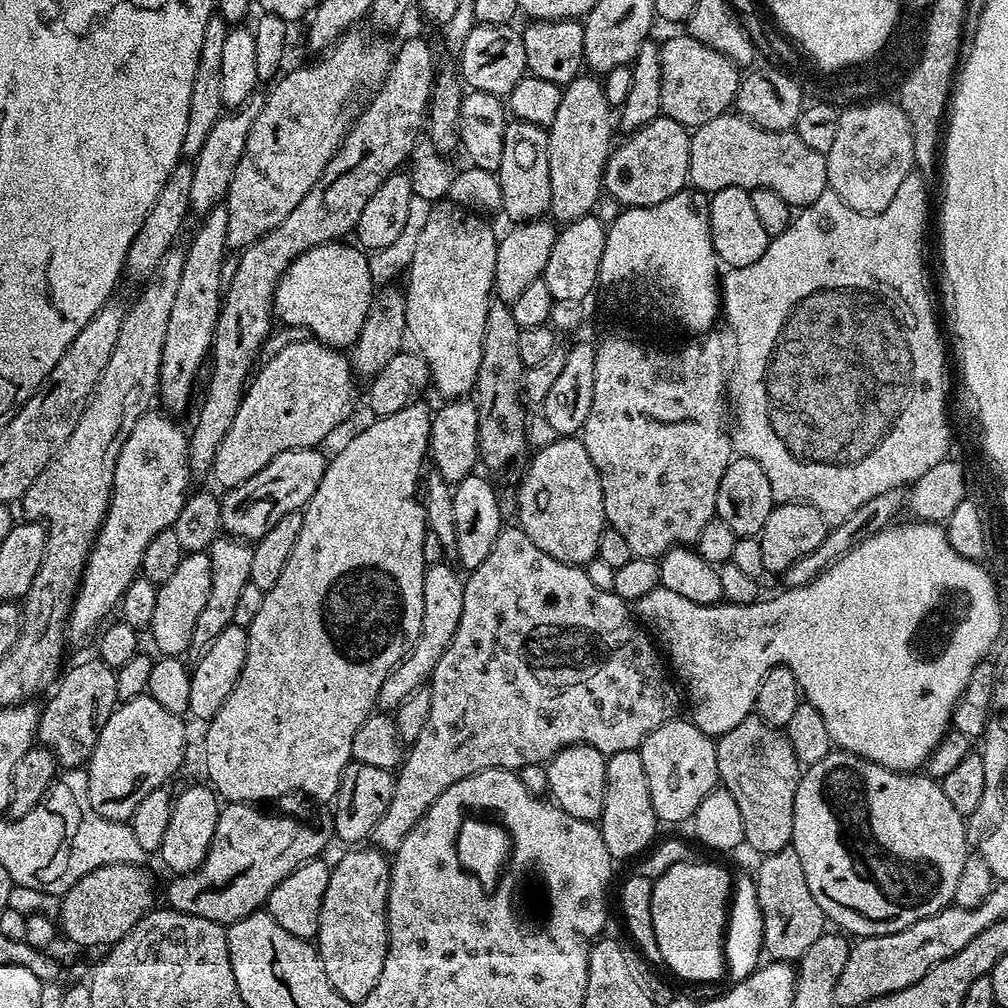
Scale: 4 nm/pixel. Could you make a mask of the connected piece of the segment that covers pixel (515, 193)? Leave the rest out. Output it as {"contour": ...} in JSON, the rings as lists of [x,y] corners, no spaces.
{"contour":[[[513,119],[504,125],[504,145],[502,146],[502,166],[498,173],[501,184],[503,215],[509,216],[509,221],[523,222],[539,220],[548,212],[550,206],[550,162],[548,161],[547,131],[530,122]]]}

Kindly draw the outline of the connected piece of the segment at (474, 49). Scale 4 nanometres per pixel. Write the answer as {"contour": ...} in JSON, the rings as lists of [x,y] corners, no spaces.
{"contour":[[[477,24],[470,30],[466,42],[458,49],[458,72],[471,91],[507,98],[528,72],[524,37],[514,29],[512,24]]]}

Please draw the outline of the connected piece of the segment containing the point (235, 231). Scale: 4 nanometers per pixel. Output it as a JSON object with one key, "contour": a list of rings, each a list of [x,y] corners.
{"contour":[[[353,26],[349,28],[347,32],[342,33],[342,35],[336,39],[335,44],[333,44],[331,48],[327,49],[327,51],[321,55],[324,56],[321,60],[316,60],[313,64],[306,65],[305,68],[296,68],[293,72],[286,73],[287,71],[285,71],[283,75],[269,87],[273,88],[270,89],[269,92],[266,92],[264,96],[264,108],[258,114],[258,118],[254,118],[254,126],[250,126],[250,138],[246,138],[246,150],[242,150],[242,162],[238,162],[238,170],[234,170],[234,178],[228,187],[226,207],[230,214],[230,219],[228,219],[226,234],[228,235],[229,249],[243,250],[258,238],[265,236],[270,230],[274,230],[274,226],[278,226],[278,222],[282,222],[282,218],[286,218],[286,214],[290,214],[290,210],[294,210],[294,206],[298,206],[298,202],[302,202],[302,198],[306,198],[306,194],[310,194],[310,190],[316,187],[318,178],[322,178],[322,174],[326,170],[330,158],[339,150],[341,144],[344,142],[345,136],[348,134],[350,127],[350,116],[348,120],[348,103],[351,102],[352,95],[355,94],[356,88],[362,87],[363,84],[370,83],[371,80],[373,80],[373,82],[379,82],[386,78],[386,74],[390,70],[390,66],[394,59],[394,48],[388,45],[384,40],[371,40],[371,38],[368,37],[369,29],[367,27],[365,28],[366,29],[364,29],[364,26]]]}

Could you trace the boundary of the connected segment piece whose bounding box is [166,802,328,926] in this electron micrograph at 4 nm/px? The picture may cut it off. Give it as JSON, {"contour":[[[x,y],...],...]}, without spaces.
{"contour":[[[232,802],[221,807],[218,826],[214,826],[214,838],[210,842],[210,850],[206,858],[193,872],[185,872],[172,878],[168,884],[167,907],[176,912],[185,912],[191,916],[201,916],[207,920],[213,920],[222,925],[230,925],[235,920],[246,918],[252,912],[259,912],[268,903],[268,896],[295,870],[299,864],[307,860],[317,859],[320,852],[328,844],[328,836],[303,824],[300,820],[291,820],[288,816],[267,816],[259,812],[259,807],[248,802]]]}

